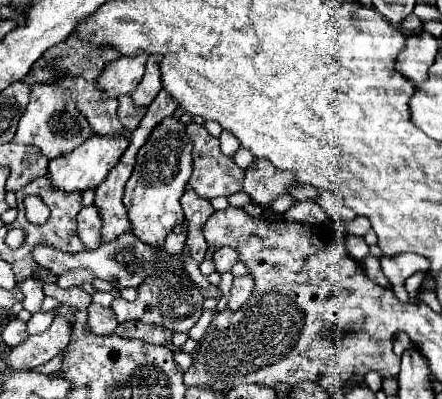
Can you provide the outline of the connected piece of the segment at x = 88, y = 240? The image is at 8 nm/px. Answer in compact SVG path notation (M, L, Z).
M95 206L81 208L77 214L77 236L85 244L85 250L99 248L99 214L95 212Z

